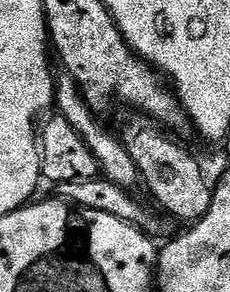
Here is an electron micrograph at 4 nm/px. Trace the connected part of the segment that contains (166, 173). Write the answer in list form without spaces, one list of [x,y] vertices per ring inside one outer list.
[[[136,115],[133,121],[124,125],[122,140],[128,149],[130,159],[134,159],[134,167],[139,180],[144,181],[146,188],[152,192],[152,197],[161,205],[159,208],[176,209],[176,213],[187,223],[195,223],[210,211],[213,186],[208,185],[208,177],[202,166],[196,162],[196,157],[188,149],[183,149],[176,141],[167,137],[165,130],[152,118]]]

